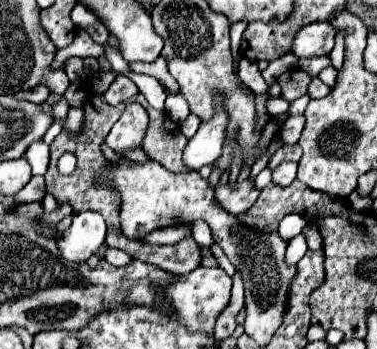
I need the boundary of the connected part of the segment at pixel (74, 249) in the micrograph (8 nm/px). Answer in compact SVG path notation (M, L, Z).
M97 212L75 214L73 226L59 234L55 224L43 220L43 216L29 218L35 224L35 232L53 238L61 256L69 262L83 264L97 254L105 242L105 220Z

